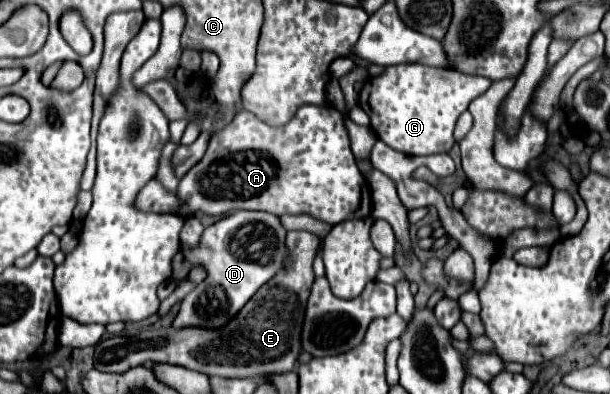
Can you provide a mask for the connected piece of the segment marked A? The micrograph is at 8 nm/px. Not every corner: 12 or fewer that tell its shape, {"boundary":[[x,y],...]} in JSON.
{"boundary":[[335,108],[241,110],[179,182],[177,214],[371,214]]}

